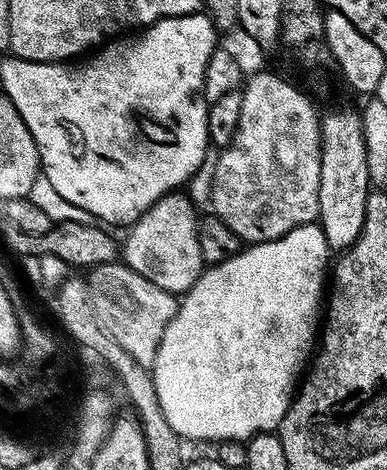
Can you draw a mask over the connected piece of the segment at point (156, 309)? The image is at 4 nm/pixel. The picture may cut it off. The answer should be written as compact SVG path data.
M123 262L98 264L87 273L86 279L88 293L108 335L122 346L122 350L126 350L126 354L130 354L130 358L134 358L134 362L138 362L138 366L151 369L162 334L176 313L177 297L160 289Z

